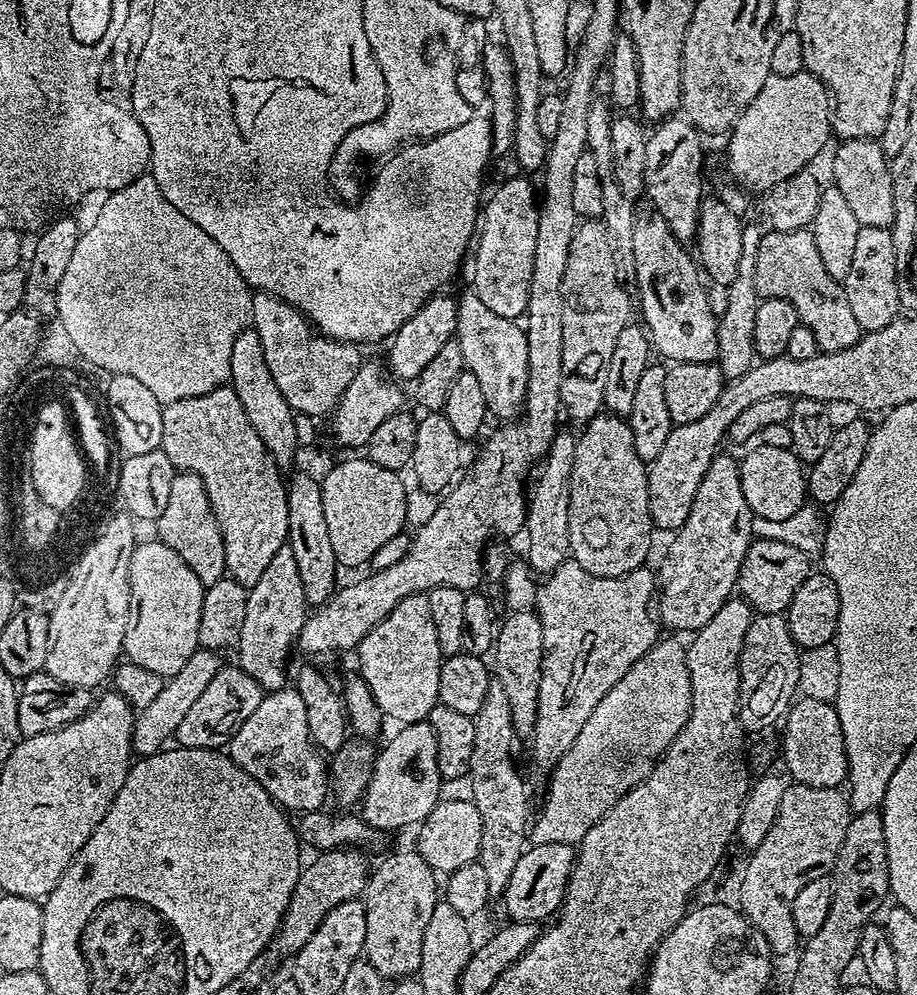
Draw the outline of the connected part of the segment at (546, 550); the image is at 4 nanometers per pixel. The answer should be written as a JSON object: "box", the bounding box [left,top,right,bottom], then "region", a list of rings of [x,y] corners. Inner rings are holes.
{"box":[526,431,577,578],"region":[[[557,431],[554,442],[550,442],[548,455],[542,461],[542,467],[535,477],[536,489],[531,489],[528,502],[528,557],[526,563],[537,577],[547,578],[552,575],[562,562],[572,555],[570,546],[570,474],[574,470],[574,450],[577,433]]]}

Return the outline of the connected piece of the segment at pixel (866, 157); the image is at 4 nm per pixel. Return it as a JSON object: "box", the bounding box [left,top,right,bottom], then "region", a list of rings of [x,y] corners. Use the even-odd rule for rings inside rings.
{"box":[832,139,894,228],"region":[[[879,139],[846,140],[839,145],[836,157],[832,160],[832,176],[835,187],[842,190],[846,202],[850,202],[850,210],[854,210],[854,218],[858,218],[861,226],[869,228],[891,228],[894,214],[894,186],[889,157],[884,155]]]}

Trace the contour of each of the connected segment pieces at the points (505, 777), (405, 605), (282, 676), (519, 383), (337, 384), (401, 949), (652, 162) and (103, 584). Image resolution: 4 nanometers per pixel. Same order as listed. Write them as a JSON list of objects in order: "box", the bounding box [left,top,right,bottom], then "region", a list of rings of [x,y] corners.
[{"box":[466,679,530,898],"region":[[[489,679],[482,710],[478,710],[472,721],[474,750],[470,753],[466,780],[467,783],[472,783],[470,799],[482,818],[482,846],[478,863],[490,882],[490,894],[493,898],[500,898],[506,890],[506,882],[510,882],[514,874],[514,866],[518,866],[518,858],[522,858],[525,848],[530,844],[528,788],[512,757],[512,740],[515,741],[517,735],[510,718],[510,702],[506,699],[506,690],[502,690],[502,682]]]},{"box":[354,594,442,725],"region":[[[417,594],[402,598],[394,610],[362,642],[354,649],[354,656],[360,659],[358,675],[366,682],[370,694],[374,694],[374,702],[378,702],[380,711],[389,721],[397,720],[397,725],[417,724],[419,720],[427,720],[430,710],[440,703],[438,694],[438,674],[442,663],[442,653],[438,646],[438,630],[434,630],[434,618],[430,614],[430,602],[427,595]]]},{"box":[234,546,309,693],"region":[[[285,546],[266,565],[262,578],[248,588],[246,618],[242,618],[240,638],[234,645],[234,653],[240,659],[238,666],[254,678],[265,693],[276,692],[289,683],[288,655],[297,647],[300,631],[309,615],[309,603],[306,594],[302,594],[302,578],[298,578],[294,550]]]},{"box":[455,290,530,422],"region":[[[468,290],[468,293],[458,300],[458,322],[456,323],[455,339],[459,340],[462,346],[462,358],[467,371],[482,382],[482,394],[486,397],[486,406],[493,417],[497,416],[500,422],[512,422],[521,415],[524,399],[526,398],[526,382],[528,381],[528,371],[530,361],[526,355],[526,334],[519,323],[502,318],[494,314],[494,310],[489,310],[482,303],[482,298],[478,298],[475,291]]]},{"box":[250,292,362,418],"region":[[[266,292],[253,295],[250,324],[256,329],[258,338],[262,338],[266,366],[270,366],[270,375],[293,413],[313,418],[327,417],[332,413],[346,386],[350,386],[354,374],[358,374],[362,363],[361,349],[355,344],[328,339],[313,327],[304,313]]]},{"box":[362,851,438,978],"region":[[[416,851],[394,852],[385,855],[368,877],[363,897],[366,942],[362,956],[382,977],[412,978],[420,971],[423,935],[438,903],[438,876]]]},{"box":[644,118,706,242],"region":[[[669,118],[661,120],[651,129],[646,142],[646,174],[644,175],[644,186],[646,196],[652,199],[651,207],[662,218],[666,218],[666,226],[682,242],[695,241],[696,231],[700,225],[700,210],[706,203],[704,196],[704,148],[700,145],[701,133],[687,119]]]},{"box":[44,517,138,690],"region":[[[121,517],[110,521],[104,533],[100,532],[76,557],[67,573],[68,581],[62,584],[67,595],[47,613],[44,671],[68,688],[96,690],[111,677],[124,650],[130,610],[128,567],[138,537],[132,533],[133,521]]]}]

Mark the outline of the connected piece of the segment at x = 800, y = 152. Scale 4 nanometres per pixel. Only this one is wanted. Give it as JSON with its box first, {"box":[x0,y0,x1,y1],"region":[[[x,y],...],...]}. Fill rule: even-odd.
{"box":[728,70,834,193],"region":[[[807,70],[789,76],[771,74],[757,97],[733,125],[728,140],[728,168],[744,188],[752,192],[767,193],[768,189],[786,182],[794,174],[805,171],[808,164],[824,148],[824,143],[834,132],[834,101],[828,87]]]}

